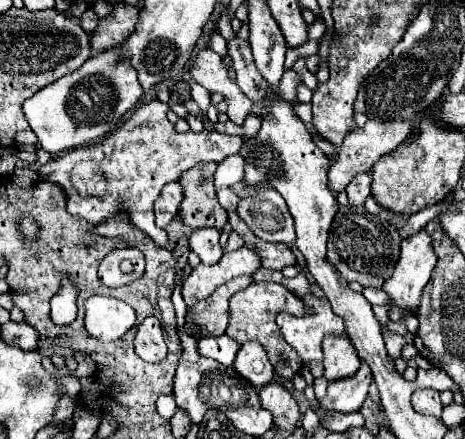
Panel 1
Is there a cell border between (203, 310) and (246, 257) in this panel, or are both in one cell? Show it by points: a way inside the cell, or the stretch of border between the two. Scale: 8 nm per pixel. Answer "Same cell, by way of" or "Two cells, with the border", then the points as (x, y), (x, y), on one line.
Two cells, with the border (188, 308), (193, 307), (199, 300), (207, 299), (224, 283), (239, 276), (253, 274)

